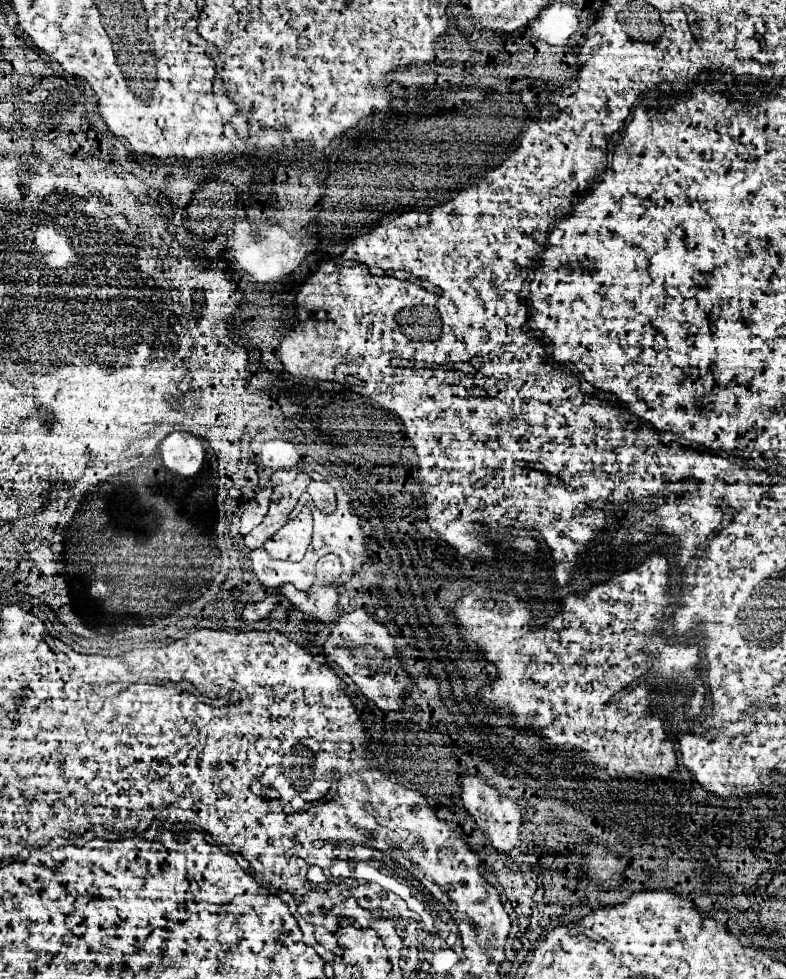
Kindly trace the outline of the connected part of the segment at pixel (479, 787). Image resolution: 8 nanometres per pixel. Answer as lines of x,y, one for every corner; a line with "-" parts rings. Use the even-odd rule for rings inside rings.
465,777
463,781
463,805
465,809
475,819
477,827
487,835
492,846
497,849
497,851
511,851
519,839
519,825
521,825
521,811
519,807
507,799
507,797
501,797
491,785
487,785
483,779
479,777

